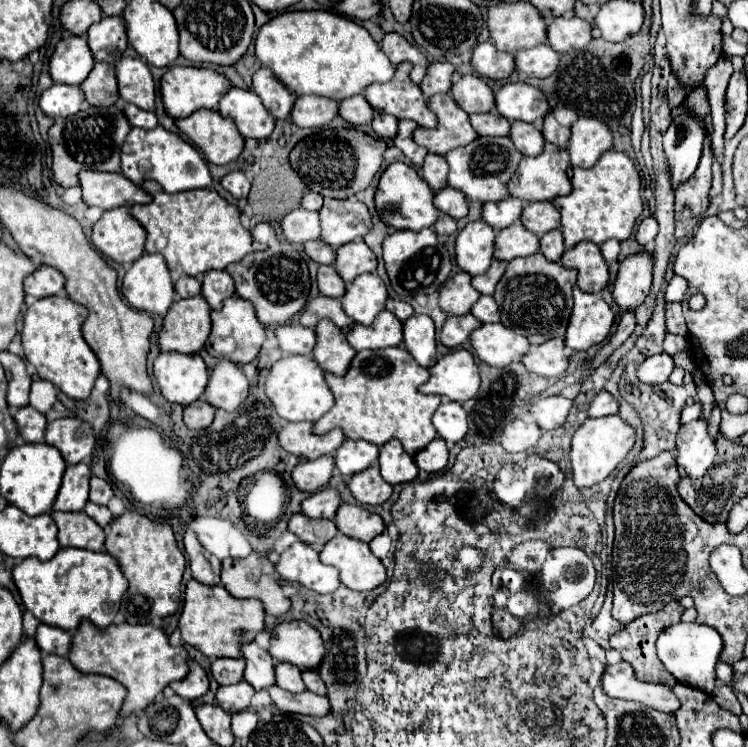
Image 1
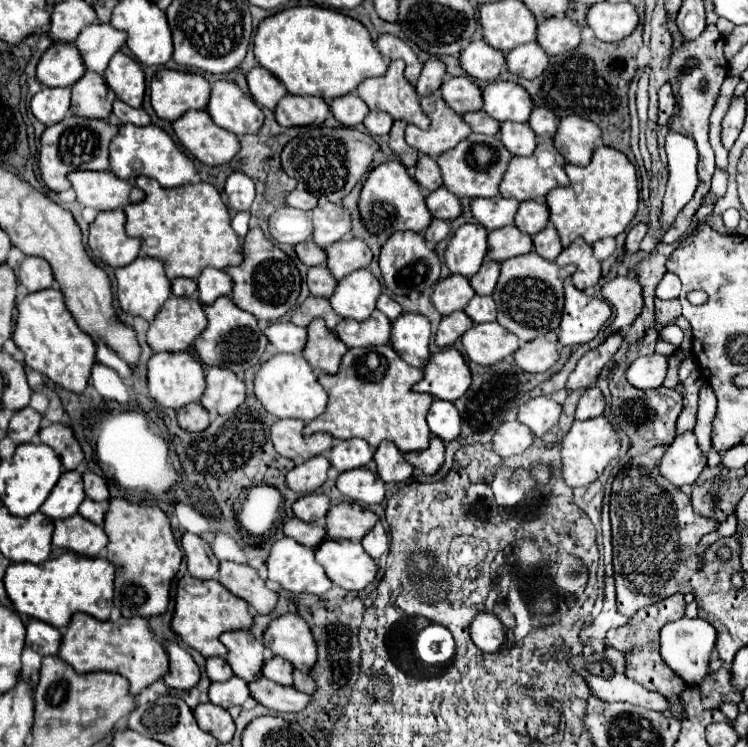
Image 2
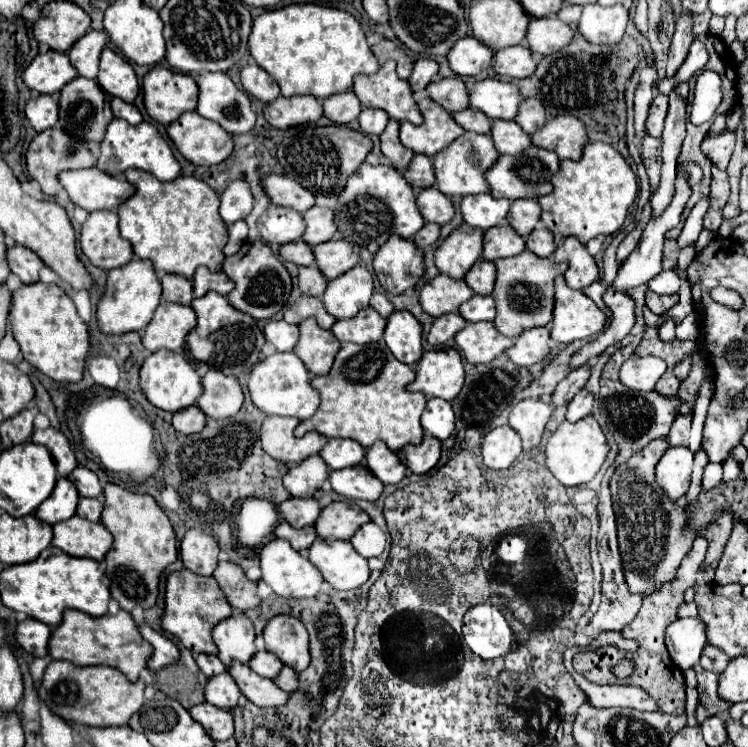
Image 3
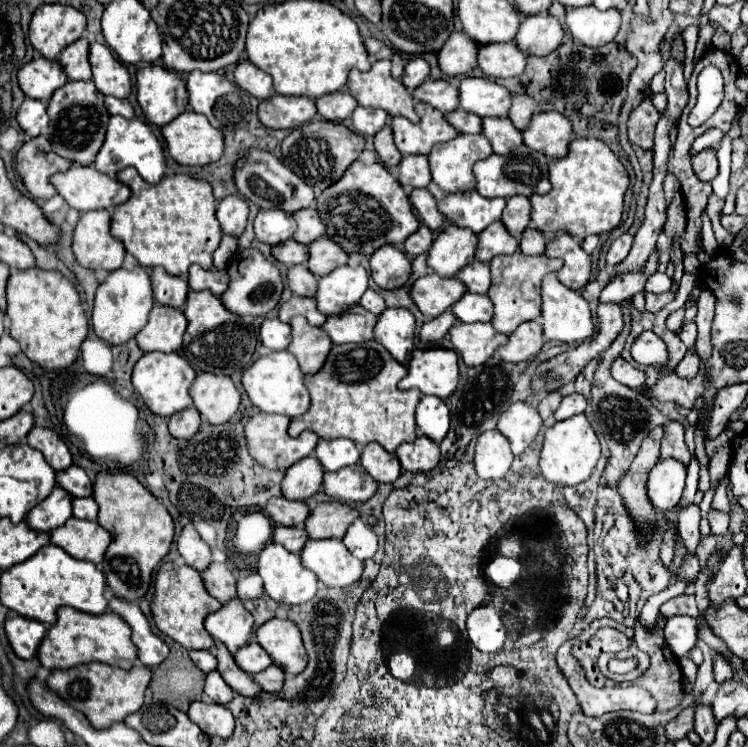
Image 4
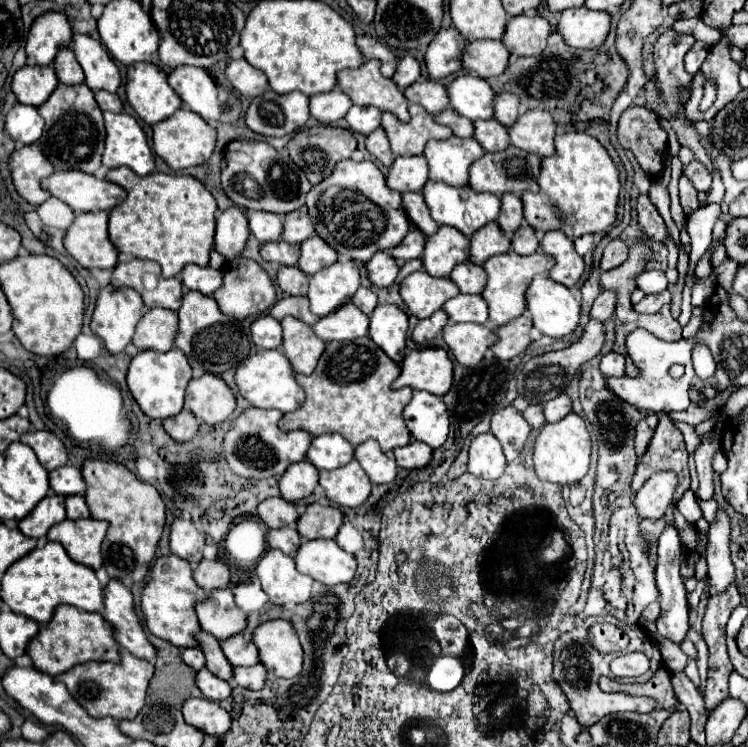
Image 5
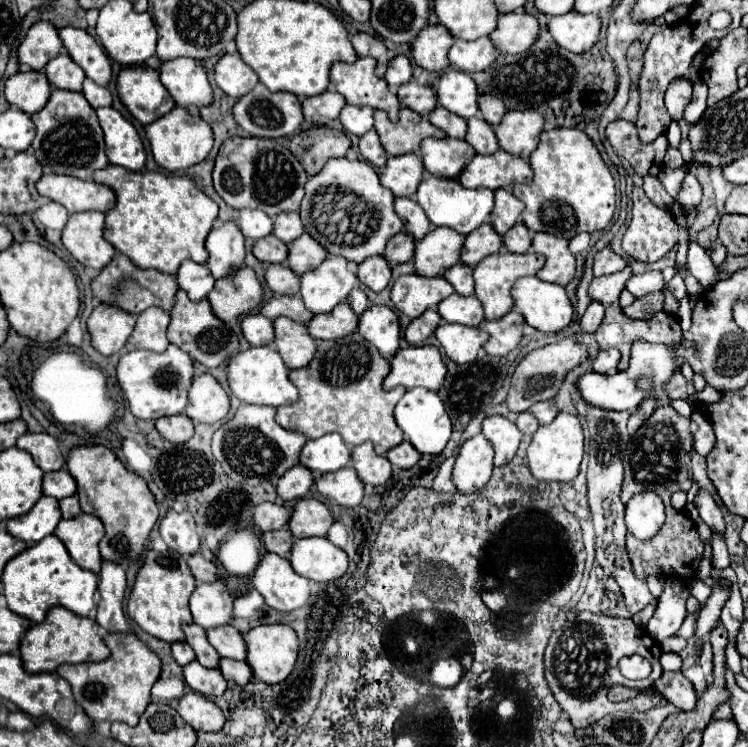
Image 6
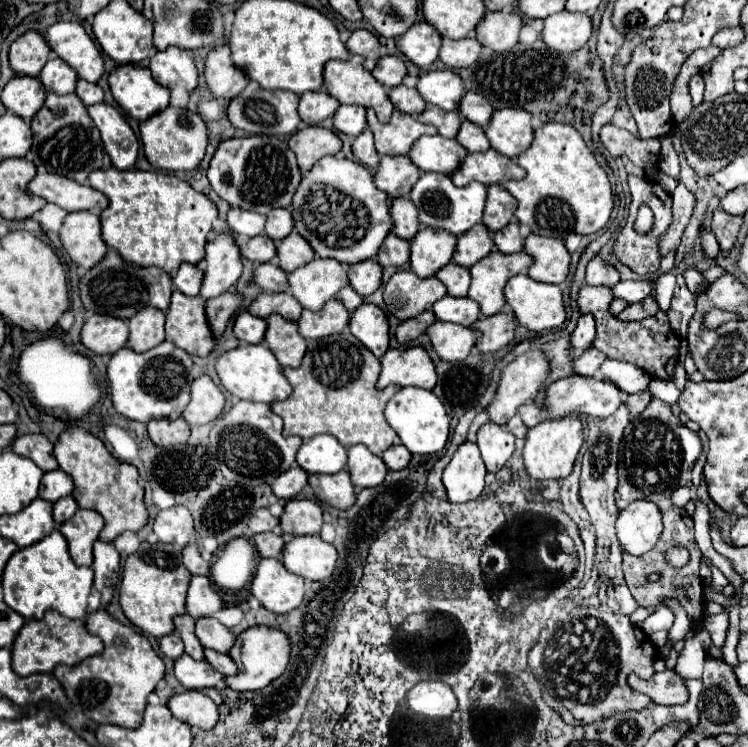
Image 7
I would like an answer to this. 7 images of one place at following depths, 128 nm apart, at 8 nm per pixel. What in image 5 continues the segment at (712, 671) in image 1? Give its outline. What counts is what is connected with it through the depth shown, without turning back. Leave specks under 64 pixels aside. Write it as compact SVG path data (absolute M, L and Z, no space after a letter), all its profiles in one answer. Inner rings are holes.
M686 492L678 502L676 508L689 522L696 523L702 517L702 510L698 508L698 503L694 492ZM666 524L664 532L658 538L658 556L656 556L656 582L658 582L660 606L662 606L662 614L656 620L656 626L658 626L658 634L662 634L664 638L668 638L676 644L680 644L690 630L686 590L684 590L684 582L680 578L680 554L682 554L682 544L678 538L678 530L674 530L672 524Z

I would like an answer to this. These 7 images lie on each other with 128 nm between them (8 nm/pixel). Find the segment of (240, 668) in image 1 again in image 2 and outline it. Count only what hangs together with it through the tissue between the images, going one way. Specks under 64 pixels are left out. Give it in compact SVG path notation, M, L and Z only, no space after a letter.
M208 658L206 660L206 674L212 682L224 682L232 678L232 668L228 668L228 662L224 658Z

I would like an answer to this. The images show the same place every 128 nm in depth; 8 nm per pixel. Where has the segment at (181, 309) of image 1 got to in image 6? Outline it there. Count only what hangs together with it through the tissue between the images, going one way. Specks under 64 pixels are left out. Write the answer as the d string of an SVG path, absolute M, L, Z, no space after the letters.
M148 308L138 316L136 328L130 336L130 344L134 348L142 350L152 350L152 352L164 352L168 348L168 320L170 314L166 314L162 308Z

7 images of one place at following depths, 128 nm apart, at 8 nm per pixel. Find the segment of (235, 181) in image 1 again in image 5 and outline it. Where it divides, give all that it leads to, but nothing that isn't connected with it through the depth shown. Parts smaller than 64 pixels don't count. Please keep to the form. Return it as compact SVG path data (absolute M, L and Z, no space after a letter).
M230 206L226 210L220 210L216 214L216 236L214 236L214 248L226 256L226 260L232 260L242 254L244 244L248 240L248 218L242 208Z

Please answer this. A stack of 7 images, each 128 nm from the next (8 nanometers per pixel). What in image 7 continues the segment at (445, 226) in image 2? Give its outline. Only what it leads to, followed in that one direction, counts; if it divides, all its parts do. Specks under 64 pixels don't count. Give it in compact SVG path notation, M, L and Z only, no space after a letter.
M388 234L378 252L378 264L404 266L410 260L410 242L400 240L396 234Z

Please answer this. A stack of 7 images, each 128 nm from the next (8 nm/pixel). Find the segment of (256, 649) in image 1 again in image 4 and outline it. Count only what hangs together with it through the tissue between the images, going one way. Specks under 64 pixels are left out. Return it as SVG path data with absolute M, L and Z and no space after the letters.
M232 600L224 604L218 612L210 614L204 626L214 640L220 640L230 650L230 654L234 654L244 644L252 642L250 634L252 634L254 618L240 600Z

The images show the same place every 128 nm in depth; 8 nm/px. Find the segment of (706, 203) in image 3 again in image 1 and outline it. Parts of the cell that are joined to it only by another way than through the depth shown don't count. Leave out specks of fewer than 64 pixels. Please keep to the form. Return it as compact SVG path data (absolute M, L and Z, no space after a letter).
M722 56L707 72L704 85L711 107L711 117L714 127L712 146L720 166L724 160L724 132L726 113L726 89L732 76L732 58Z

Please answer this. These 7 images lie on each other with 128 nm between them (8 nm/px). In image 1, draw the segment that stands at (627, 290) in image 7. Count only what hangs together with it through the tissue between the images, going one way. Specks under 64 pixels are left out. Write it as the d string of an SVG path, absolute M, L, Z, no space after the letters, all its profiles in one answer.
M674 276L666 288L666 300L668 302L682 302L688 290L688 280L684 280L682 276Z

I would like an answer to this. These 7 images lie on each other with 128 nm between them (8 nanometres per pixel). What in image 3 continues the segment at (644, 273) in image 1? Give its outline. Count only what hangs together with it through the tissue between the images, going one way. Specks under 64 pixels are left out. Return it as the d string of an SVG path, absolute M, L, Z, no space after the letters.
M606 288L604 292L604 304L608 306L608 310L612 312L610 316L610 326L606 326L606 330L592 342L584 344L570 360L570 366L576 368L576 366L582 366L586 364L588 360L596 358L598 354L602 354L608 346L620 342L634 326L636 322L636 314L634 314L634 300L626 294L626 292L616 292L614 288Z

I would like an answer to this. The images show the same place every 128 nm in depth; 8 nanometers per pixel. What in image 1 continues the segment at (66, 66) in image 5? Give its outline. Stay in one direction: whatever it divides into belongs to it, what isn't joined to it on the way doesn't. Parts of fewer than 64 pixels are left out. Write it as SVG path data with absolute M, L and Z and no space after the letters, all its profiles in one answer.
M104 16L98 24L94 24L88 30L88 44L92 48L92 54L96 58L96 62L108 62L108 64L116 64L126 46L128 46L128 28L124 28L124 18L122 16Z

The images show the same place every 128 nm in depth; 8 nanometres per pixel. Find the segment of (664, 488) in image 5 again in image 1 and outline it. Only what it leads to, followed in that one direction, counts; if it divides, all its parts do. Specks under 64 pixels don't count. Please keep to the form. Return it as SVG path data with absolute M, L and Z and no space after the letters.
M694 420L680 428L678 438L678 458L676 462L684 466L684 474L690 478L704 476L718 456L718 448L714 438L708 434L708 422L706 420Z

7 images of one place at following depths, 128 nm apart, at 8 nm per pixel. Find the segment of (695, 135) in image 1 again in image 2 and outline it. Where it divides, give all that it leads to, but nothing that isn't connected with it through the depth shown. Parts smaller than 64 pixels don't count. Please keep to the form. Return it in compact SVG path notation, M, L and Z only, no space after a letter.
M670 130L666 136L666 154L668 154L668 184L662 206L662 226L670 226L680 212L680 208L692 198L698 174L698 152L696 142L688 136L676 134Z

